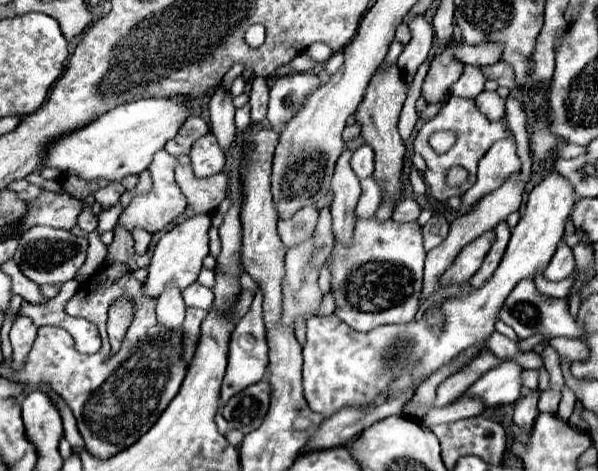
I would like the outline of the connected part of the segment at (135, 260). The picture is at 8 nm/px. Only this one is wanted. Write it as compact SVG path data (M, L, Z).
M116 225L113 232L113 242L107 246L107 256L103 260L103 266L107 266L107 262L121 262L125 264L129 270L137 270L137 268L147 268L149 266L149 260L151 260L151 254L161 239L161 237L170 230L170 226L166 226L163 230L153 234L152 240L145 254L135 254L133 250L132 235L126 229L120 225Z

